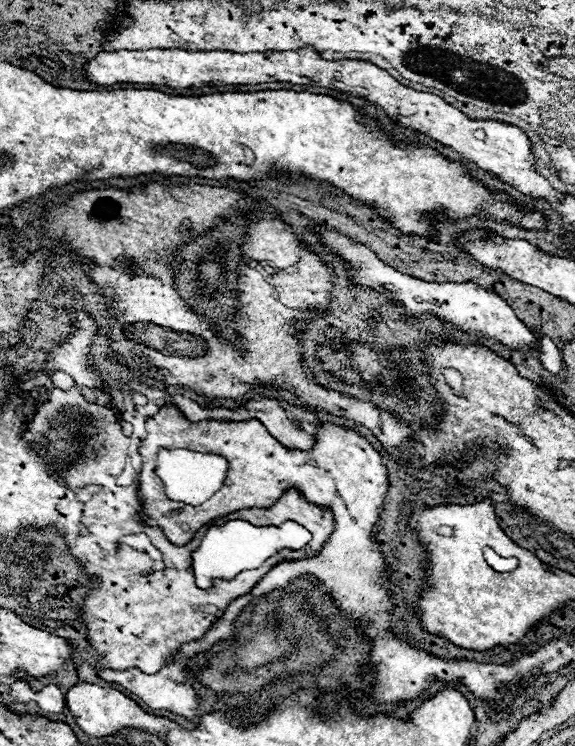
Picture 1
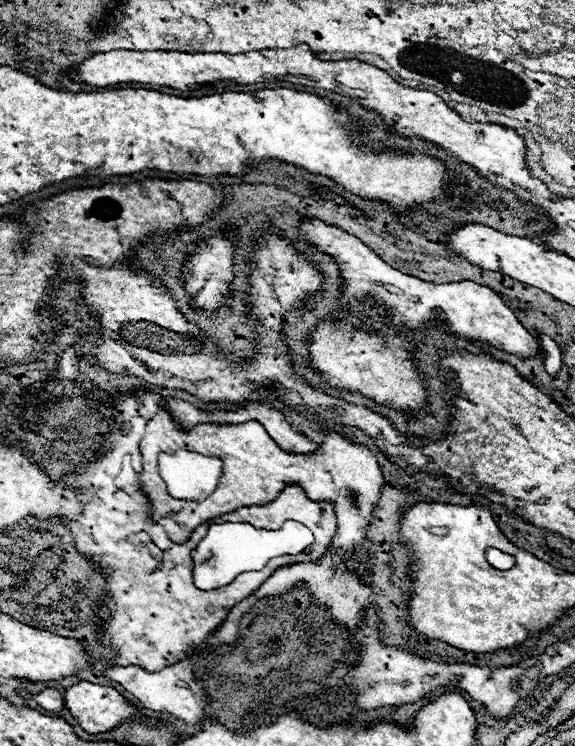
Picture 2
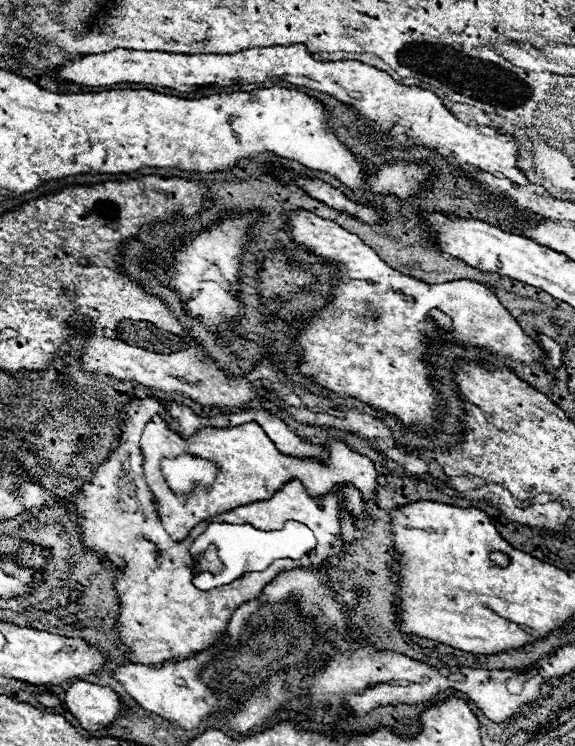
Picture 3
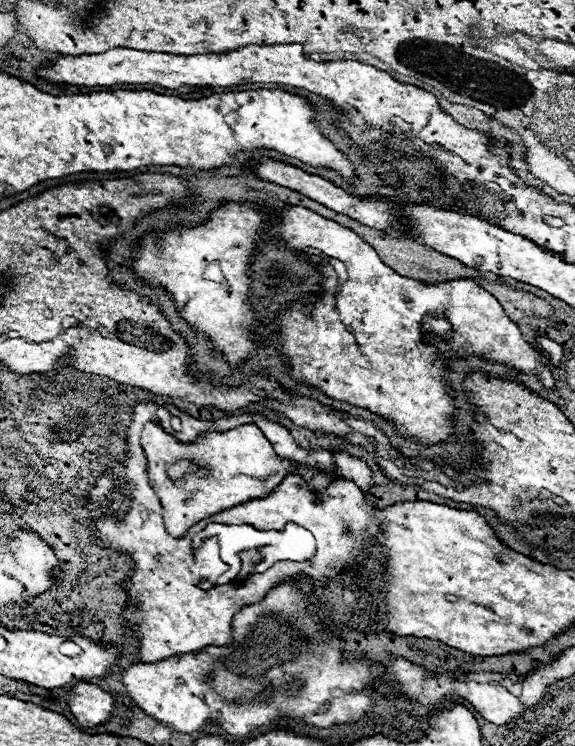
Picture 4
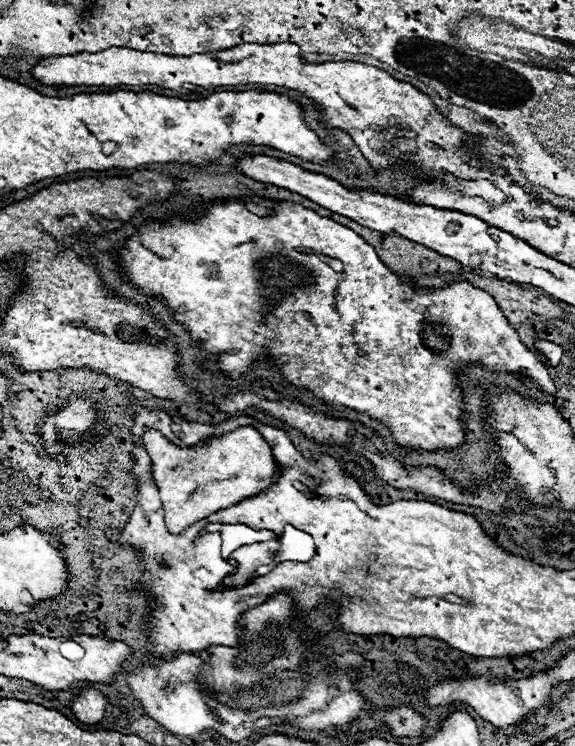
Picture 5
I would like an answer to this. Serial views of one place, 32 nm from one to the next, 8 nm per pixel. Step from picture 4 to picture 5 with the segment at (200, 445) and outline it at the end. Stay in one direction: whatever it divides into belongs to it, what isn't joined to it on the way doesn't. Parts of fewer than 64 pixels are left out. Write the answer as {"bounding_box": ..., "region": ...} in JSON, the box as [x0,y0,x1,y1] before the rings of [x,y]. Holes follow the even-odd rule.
{"bounding_box":[142,426,282,524],"region":[[[240,426],[224,436],[212,436],[200,446],[184,446],[184,448],[172,444],[156,428],[145,427],[142,442],[152,460],[152,478],[164,504],[166,524],[194,524],[196,520],[202,520],[212,512],[218,512],[220,508],[228,508],[248,496],[256,496],[256,492],[264,492],[264,488],[270,488],[282,474],[280,466],[272,456],[270,446],[266,444],[264,438],[260,438],[260,432],[252,426]]]}

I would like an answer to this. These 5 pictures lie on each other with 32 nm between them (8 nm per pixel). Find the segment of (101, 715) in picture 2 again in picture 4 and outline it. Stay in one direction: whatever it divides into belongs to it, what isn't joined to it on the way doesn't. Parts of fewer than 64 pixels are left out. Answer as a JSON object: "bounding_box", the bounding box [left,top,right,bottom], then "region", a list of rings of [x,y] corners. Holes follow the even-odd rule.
{"bounding_box":[68,682,116,728],"region":[[[78,682],[68,694],[68,708],[82,728],[96,728],[110,720],[116,700],[96,684]]]}

